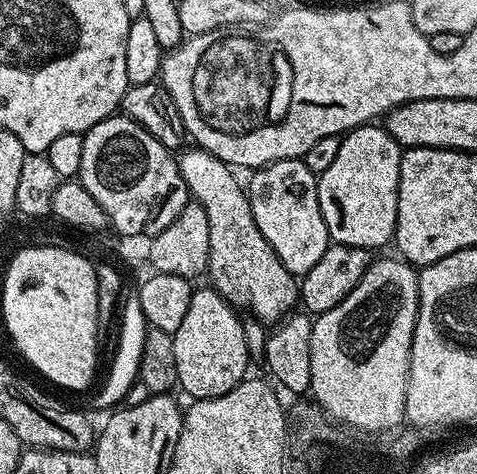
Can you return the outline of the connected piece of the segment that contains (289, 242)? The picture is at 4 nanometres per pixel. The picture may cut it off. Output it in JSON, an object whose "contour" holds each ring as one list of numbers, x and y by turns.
{"contour":[[302,158,298,160,282,160,273,162,265,168,250,173,251,181,246,181,245,191,249,198,249,206,253,210,253,222,257,222,257,230,273,246,277,258,281,258,281,266,301,278,325,254,333,241,325,226,325,218,321,218,321,202,319,201,319,181,316,173,305,166]]}

